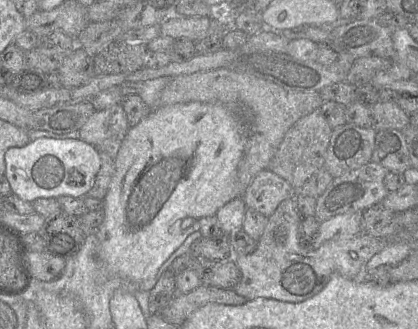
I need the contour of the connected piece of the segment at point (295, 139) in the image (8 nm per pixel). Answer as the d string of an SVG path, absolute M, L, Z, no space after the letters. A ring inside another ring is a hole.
M320 109L300 118L284 135L267 169L282 177L297 191L324 166L332 130Z

